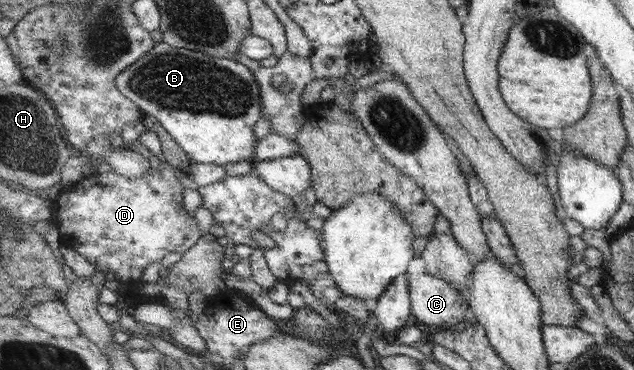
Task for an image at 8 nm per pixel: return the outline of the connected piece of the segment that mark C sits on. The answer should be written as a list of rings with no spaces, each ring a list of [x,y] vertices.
[[[430,273],[408,276],[413,316],[427,327],[455,327],[469,319],[469,300],[447,280]]]

